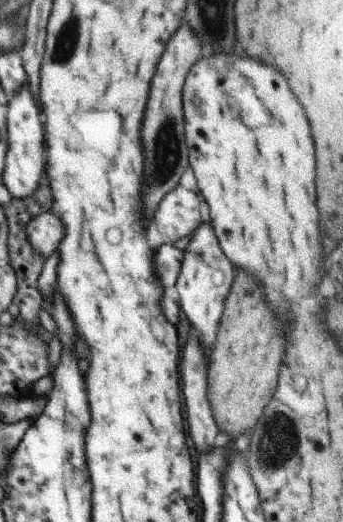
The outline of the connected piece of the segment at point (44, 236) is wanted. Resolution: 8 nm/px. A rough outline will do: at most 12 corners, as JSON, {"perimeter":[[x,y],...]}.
{"perimeter":[[43,212],[26,233],[44,261],[58,251],[65,235],[62,219]]}

